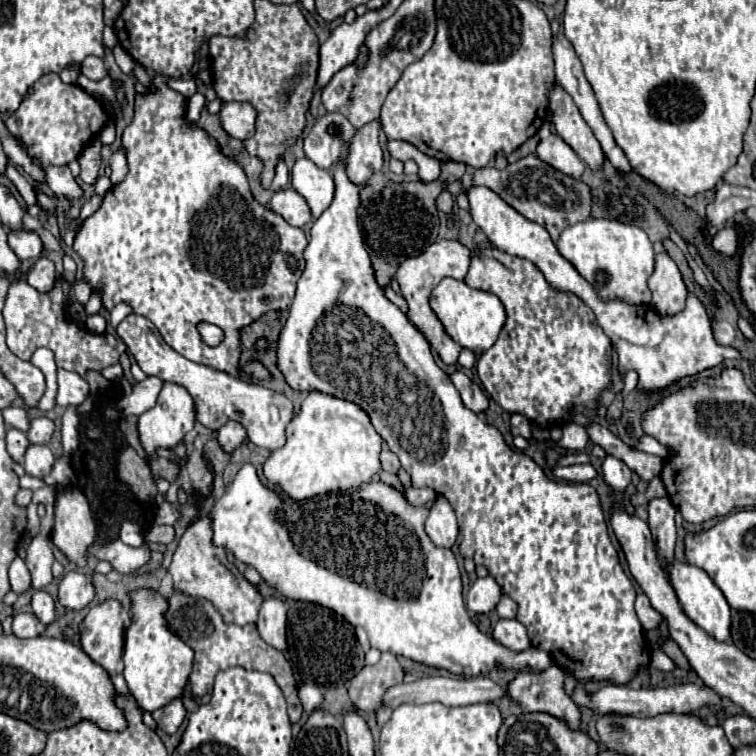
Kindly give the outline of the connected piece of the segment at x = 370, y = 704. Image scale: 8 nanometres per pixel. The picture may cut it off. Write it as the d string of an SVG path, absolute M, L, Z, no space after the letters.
M383 654L375 666L365 666L349 682L349 698L357 710L375 720L387 688L403 682L403 668L393 654Z

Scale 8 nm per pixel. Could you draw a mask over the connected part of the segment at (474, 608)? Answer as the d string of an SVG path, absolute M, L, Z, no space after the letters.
M493 576L477 578L475 584L469 588L467 608L475 614L487 614L497 606L497 602L501 600L501 594L503 592Z

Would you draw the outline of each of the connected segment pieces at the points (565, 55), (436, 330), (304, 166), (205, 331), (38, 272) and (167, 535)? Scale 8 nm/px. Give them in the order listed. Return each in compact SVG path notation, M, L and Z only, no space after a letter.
M561 34L555 36L555 40L553 40L553 58L555 58L555 78L557 78L557 82L573 96L575 104L577 104L579 110L581 110L581 116L585 118L585 122L587 122L589 128L593 130L595 138L601 142L601 148L603 148L605 156L609 158L609 162L611 162L617 170L629 172L631 166L629 166L629 162L627 162L627 158L625 158L625 154L623 154L623 150L615 144L613 134L611 134L611 130L607 128L607 124L605 124L605 120L603 120L603 116L601 116L601 112L599 112L599 104L597 104L597 100L595 100L595 94L591 92L591 86L587 84L587 78L583 76L583 66L579 64L579 56L575 56L575 48L571 48L571 42L569 42L565 36L561 36Z
M441 240L441 242L435 242L431 244L427 250L423 250L419 256L413 256L413 258L407 258L395 272L395 280L399 284L399 290L401 290L401 296L405 298L407 302L407 316L411 320L411 324L425 336L425 340L431 344L431 348L439 354L439 358L445 362L445 364L455 364L457 358L459 358L459 352L461 352L461 346L457 342L453 342L445 330L443 330L443 324L439 322L439 318L435 316L435 312L431 310L429 306L429 294L431 290L443 280L443 278L457 278L457 280L463 280L463 276L467 274L467 268L469 268L469 260L471 260L471 254L465 246L461 246L457 240Z
M299 158L295 162L291 170L291 184L307 200L313 218L319 218L333 200L335 184L331 172L317 168L309 158Z
M199 324L199 332L203 336L203 342L209 346L217 346L223 340L223 332L217 326L211 324Z
M39 258L37 264L29 268L29 284L33 284L39 292L47 292L55 282L55 266L49 258Z
M153 524L151 530L145 534L145 540L147 542L163 542L163 544L169 544L173 542L173 526L161 526L161 524Z

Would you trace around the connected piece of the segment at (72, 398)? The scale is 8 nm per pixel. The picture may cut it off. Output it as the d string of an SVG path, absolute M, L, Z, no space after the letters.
M59 370L57 382L59 382L59 392L57 392L59 406L77 406L89 396L89 384L77 372Z

